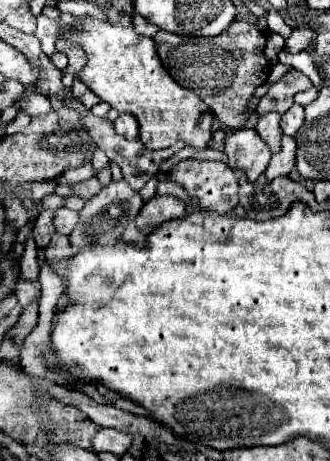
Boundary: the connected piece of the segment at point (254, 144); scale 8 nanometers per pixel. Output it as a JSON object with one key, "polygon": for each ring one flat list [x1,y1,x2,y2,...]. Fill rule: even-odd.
{"polygon":[[235,129,225,137,225,153,227,163,233,169,241,169,247,173,247,179,255,181,269,165,271,149,259,137,255,129]]}

